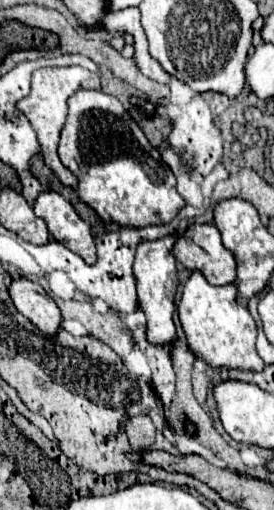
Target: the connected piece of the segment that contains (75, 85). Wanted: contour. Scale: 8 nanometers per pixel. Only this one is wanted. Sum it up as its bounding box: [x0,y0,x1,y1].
[18,66,100,188]

